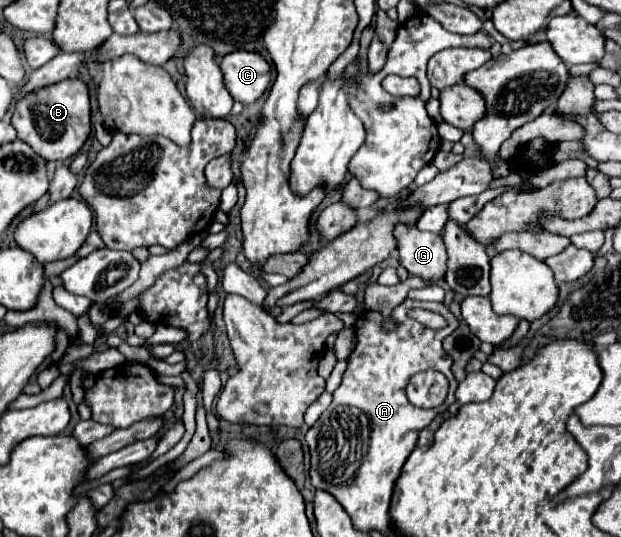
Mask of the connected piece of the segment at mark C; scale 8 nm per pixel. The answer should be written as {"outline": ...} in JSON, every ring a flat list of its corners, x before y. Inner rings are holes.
{"outline":[[234,50,220,60,226,88,240,104,256,102,270,84,270,64,256,52]]}

